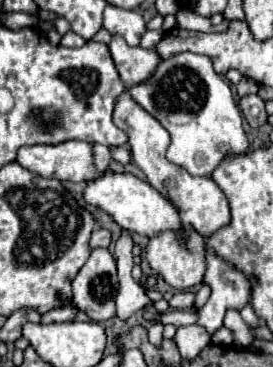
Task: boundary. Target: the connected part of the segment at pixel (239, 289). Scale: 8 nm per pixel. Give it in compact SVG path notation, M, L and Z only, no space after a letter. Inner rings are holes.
M206 250L204 284L210 286L210 298L204 308L198 310L198 324L202 324L210 334L218 330L226 310L242 310L250 304L254 282L254 276L246 276L216 252Z

